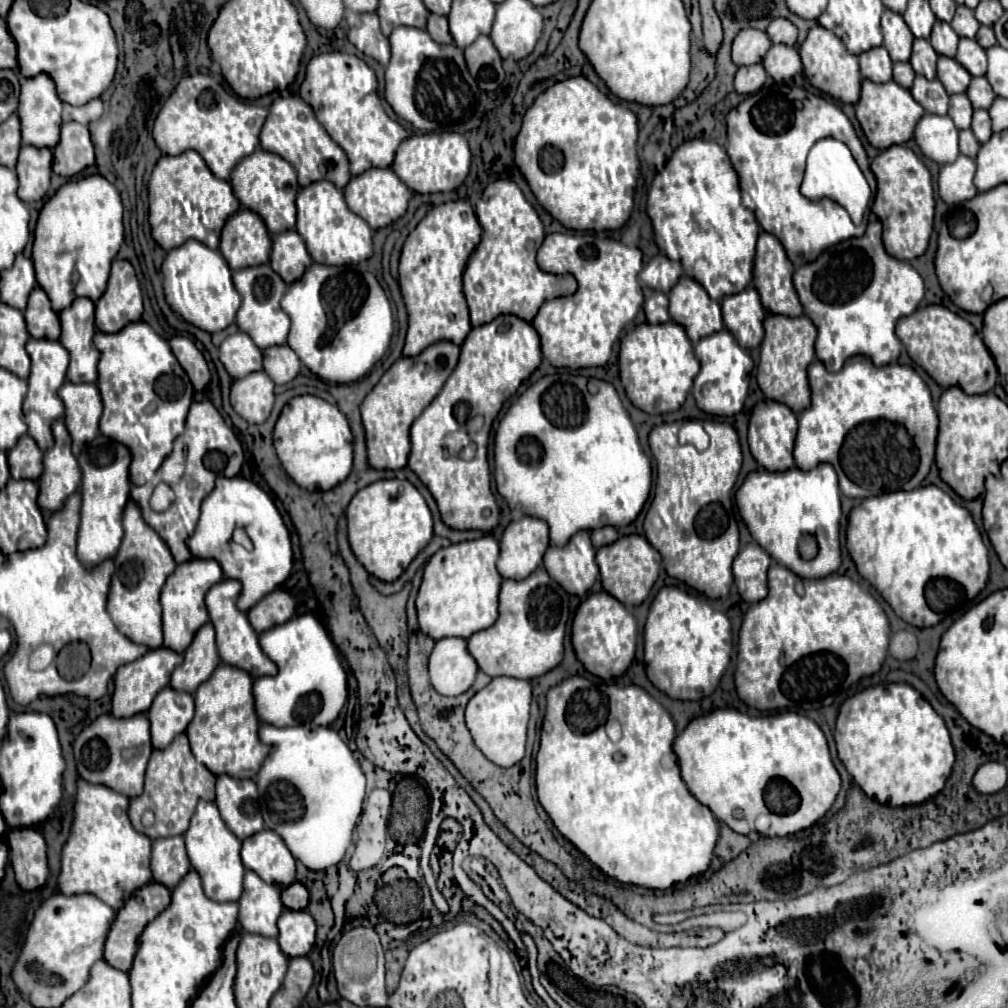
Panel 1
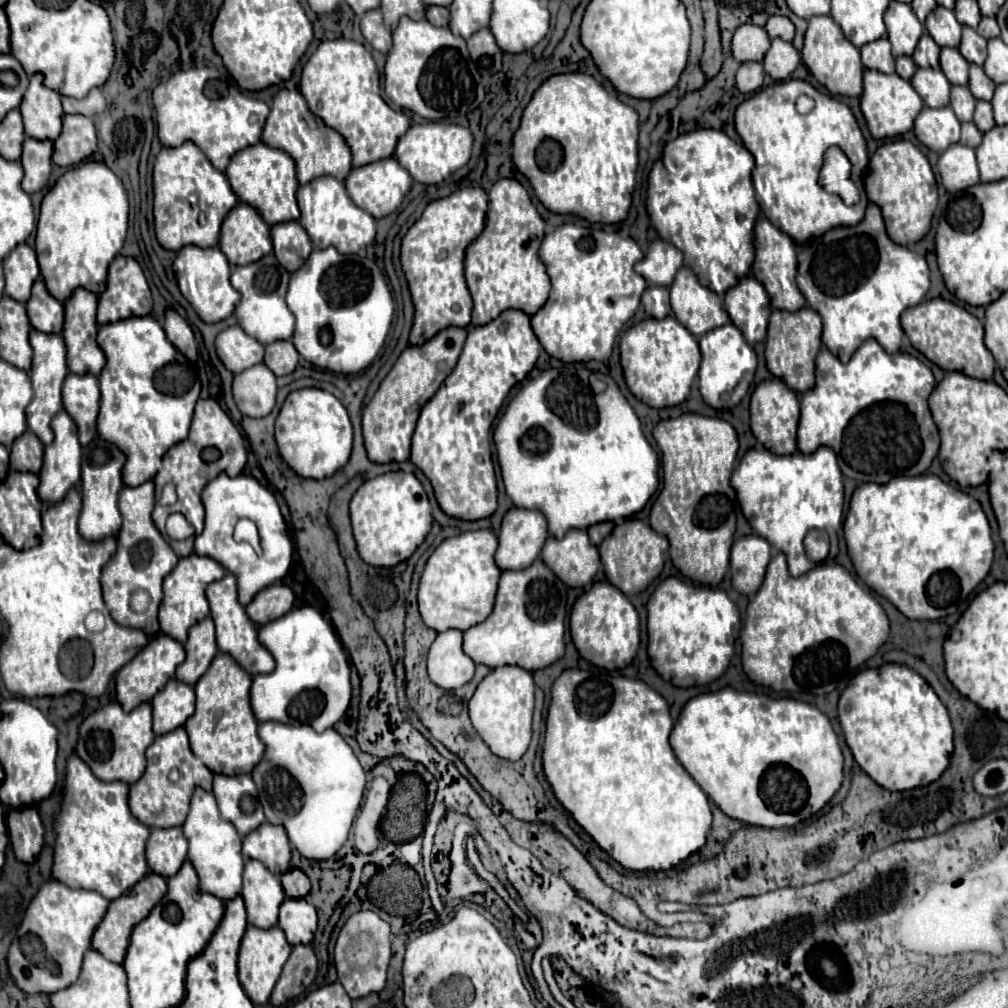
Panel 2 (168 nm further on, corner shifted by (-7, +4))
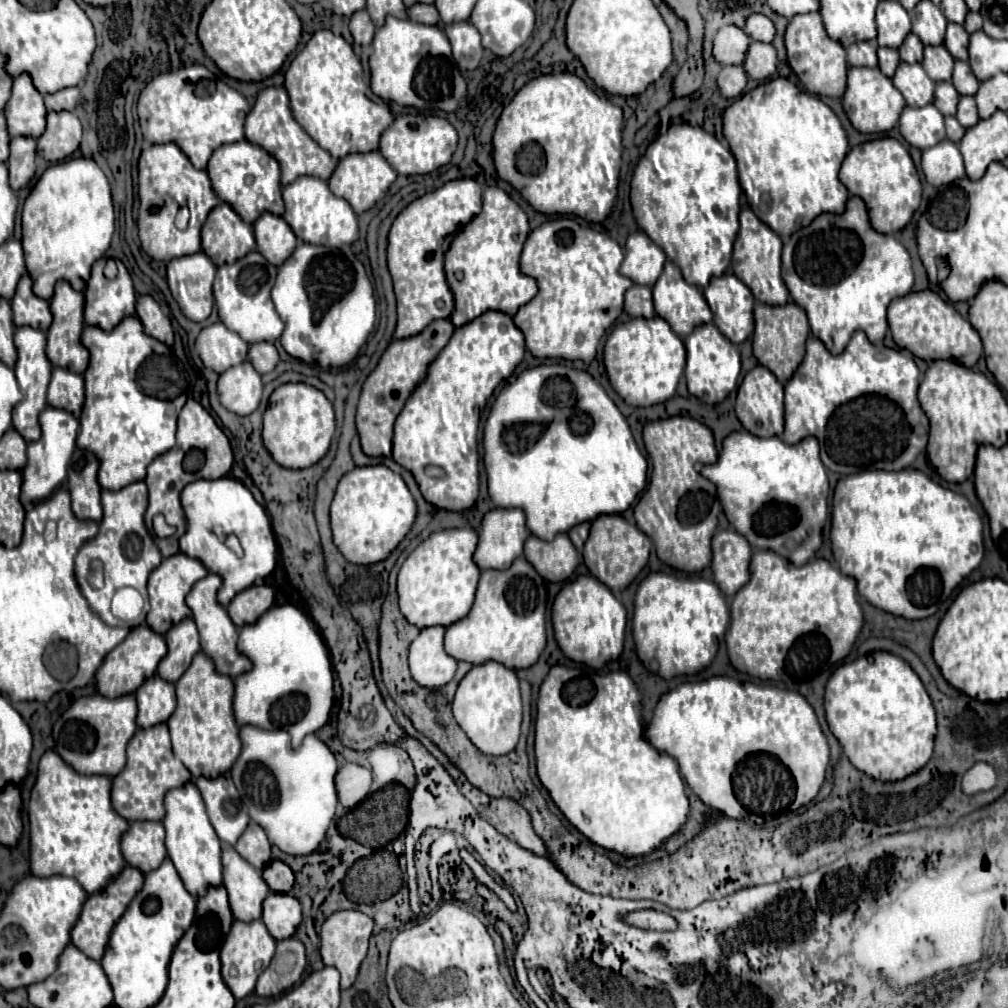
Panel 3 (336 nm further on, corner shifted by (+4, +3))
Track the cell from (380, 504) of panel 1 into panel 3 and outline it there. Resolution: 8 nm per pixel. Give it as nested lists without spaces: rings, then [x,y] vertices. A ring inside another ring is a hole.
[[[386,465],[356,467],[346,473],[336,489],[330,521],[334,543],[340,553],[358,565],[370,565],[384,561],[408,535],[416,521],[416,501],[408,491],[404,479],[390,471]]]

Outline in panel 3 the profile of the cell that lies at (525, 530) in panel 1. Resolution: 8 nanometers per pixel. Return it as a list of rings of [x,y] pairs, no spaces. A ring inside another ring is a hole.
[[[492,509],[482,519],[474,561],[480,569],[504,571],[524,553],[530,531],[522,509]]]

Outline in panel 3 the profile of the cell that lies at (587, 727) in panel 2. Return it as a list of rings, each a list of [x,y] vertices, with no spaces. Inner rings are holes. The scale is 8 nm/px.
[[[556,665],[550,669],[548,677],[544,679],[542,687],[540,687],[540,697],[538,697],[538,715],[536,715],[536,741],[534,741],[534,753],[536,753],[536,769],[538,769],[538,777],[542,781],[542,785],[548,789],[552,801],[558,805],[558,809],[564,813],[564,817],[582,833],[586,835],[592,843],[608,849],[608,851],[616,851],[622,857],[644,857],[650,855],[652,851],[656,851],[666,839],[670,839],[674,833],[680,831],[680,827],[688,821],[688,813],[690,813],[690,801],[684,789],[684,781],[678,773],[678,765],[676,761],[666,755],[666,753],[658,753],[648,739],[644,739],[644,705],[642,705],[642,693],[638,689],[638,685],[630,679],[628,673],[618,671],[618,673],[608,673],[608,675],[600,675],[588,667],[562,667]]]

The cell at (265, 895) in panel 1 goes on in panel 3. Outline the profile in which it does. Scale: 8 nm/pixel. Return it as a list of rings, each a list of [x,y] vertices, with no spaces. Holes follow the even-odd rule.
[[[224,847],[224,887],[230,895],[230,909],[238,921],[256,921],[262,917],[262,903],[270,893],[262,875],[250,867],[232,847]]]

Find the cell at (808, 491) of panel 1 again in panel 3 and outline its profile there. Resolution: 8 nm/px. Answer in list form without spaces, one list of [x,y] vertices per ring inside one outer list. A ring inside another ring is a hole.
[[[736,431],[730,433],[724,439],[724,447],[720,451],[718,463],[706,465],[702,469],[702,475],[706,475],[718,489],[718,499],[722,503],[722,509],[730,521],[730,525],[746,537],[746,541],[756,549],[772,549],[778,551],[778,555],[790,559],[794,565],[808,563],[816,551],[822,545],[822,527],[828,517],[828,477],[826,469],[818,455],[818,441],[814,437],[806,437],[796,445],[788,445],[782,441],[782,435],[768,437],[754,437],[748,431]],[[794,541],[796,547],[788,549],[786,543]]]

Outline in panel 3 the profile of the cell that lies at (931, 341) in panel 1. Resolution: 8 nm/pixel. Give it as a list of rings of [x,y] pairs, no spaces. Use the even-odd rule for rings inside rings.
[[[932,291],[910,293],[902,299],[894,299],[888,307],[888,325],[898,347],[908,349],[928,363],[950,359],[964,367],[972,367],[982,355],[982,343],[976,329],[950,303]]]

